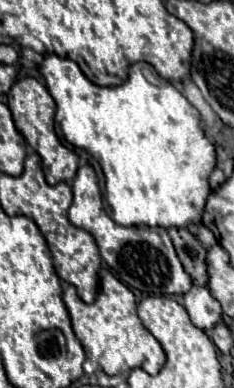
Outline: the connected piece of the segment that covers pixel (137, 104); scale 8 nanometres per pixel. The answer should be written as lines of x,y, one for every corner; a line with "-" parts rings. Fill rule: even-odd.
45,55
45,57
43,57
43,63
41,63
41,67
39,67
39,73
41,73
41,77
45,79
45,87
49,89
51,97
53,97
55,103
57,103
55,131
57,131
59,139
61,139
63,143
69,143
69,145
75,147
75,149
83,149
83,151
93,159
94,162
90,165
94,168
98,178
104,209
115,223
121,223
121,225
127,225
127,227
129,227
129,225
187,227
189,223
199,223
199,221
201,221
201,213
203,213
203,207
205,207
205,199
207,199
207,195
209,195
209,191
211,191
207,177
209,177
211,169
215,167
215,149
213,149
213,145
207,141
207,137
203,135
203,131
201,131
201,127
199,127
199,115
197,115
195,107
181,95
181,91
179,91
173,83
161,79
161,77
157,75
157,71
155,71
149,63
135,63
135,65
131,65
131,69
129,69
129,79
127,79
123,85
119,85
119,87
97,87
95,83
91,83
91,81
81,73
81,69
77,67
77,63
73,63
73,61
69,61
69,59
61,59
61,57
57,57
57,55

